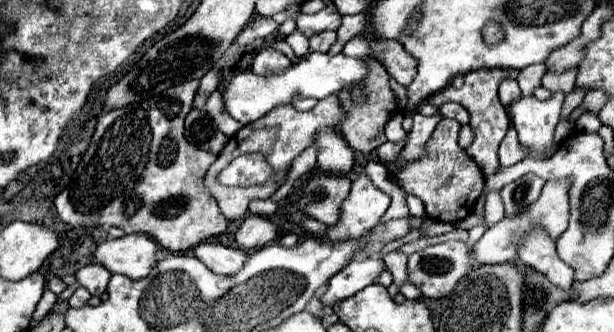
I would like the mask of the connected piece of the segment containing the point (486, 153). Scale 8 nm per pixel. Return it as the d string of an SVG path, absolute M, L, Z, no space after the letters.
M480 68L480 70L474 70L474 72L464 76L464 86L460 90L452 88L452 86L446 86L444 90L440 90L434 96L428 98L428 102L434 104L434 106L442 106L446 102L458 102L470 112L470 126L472 126L476 138L474 138L472 146L466 148L466 152L474 158L474 162L478 162L478 166L480 166L480 170L484 172L486 178L492 176L498 170L496 152L498 152L498 146L500 146L502 138L506 136L508 126L510 126L510 116L508 116L506 108L498 100L498 84L506 76L516 78L518 70L502 70L502 68L488 68L486 70L486 68Z

